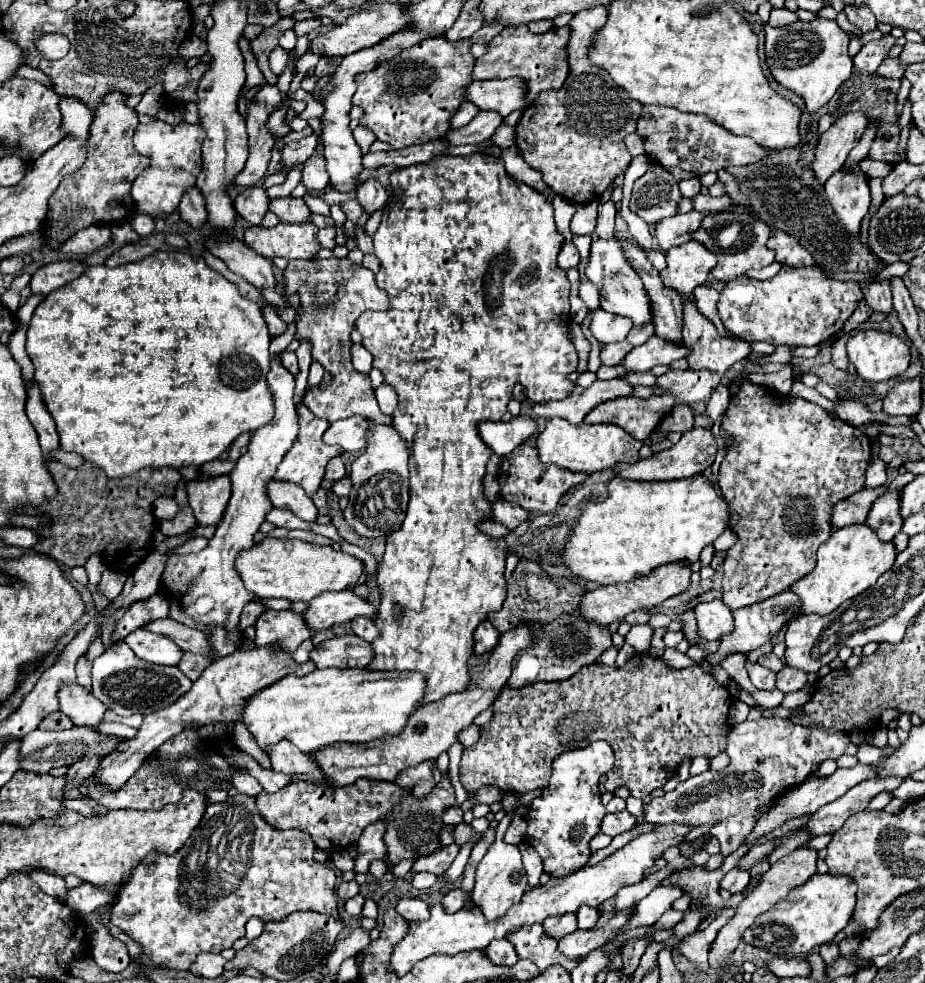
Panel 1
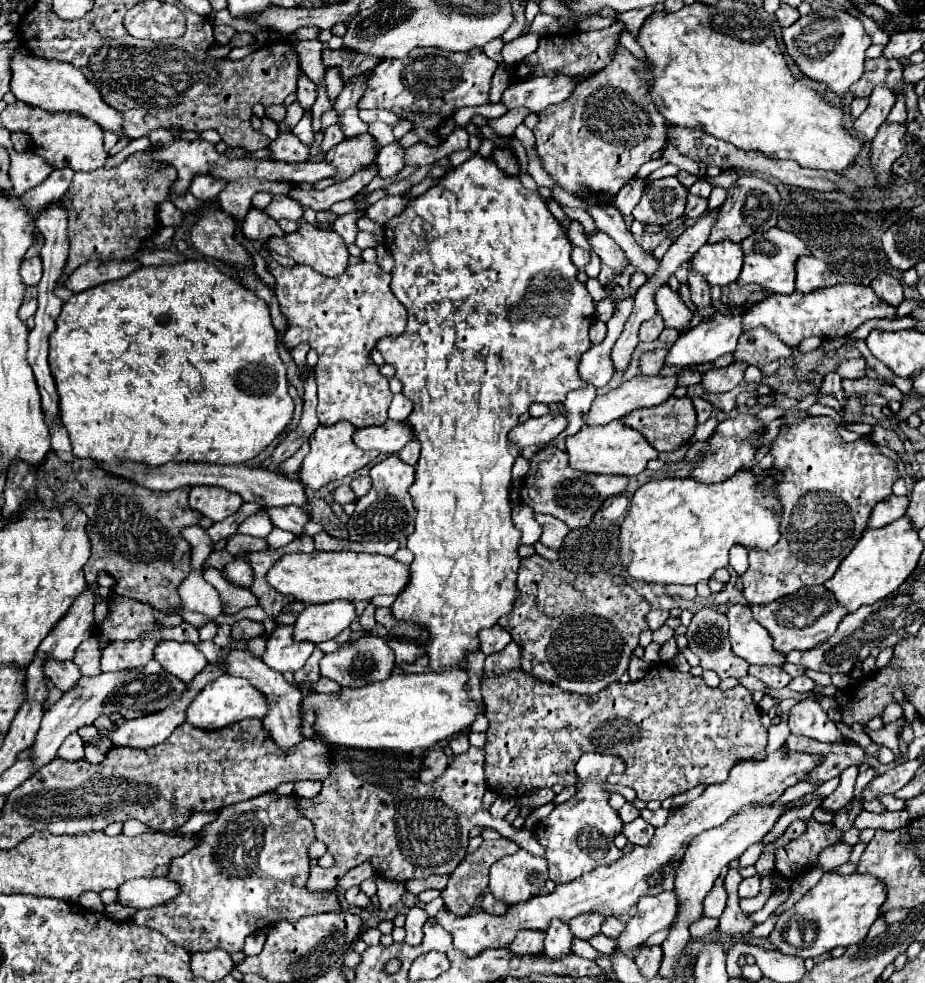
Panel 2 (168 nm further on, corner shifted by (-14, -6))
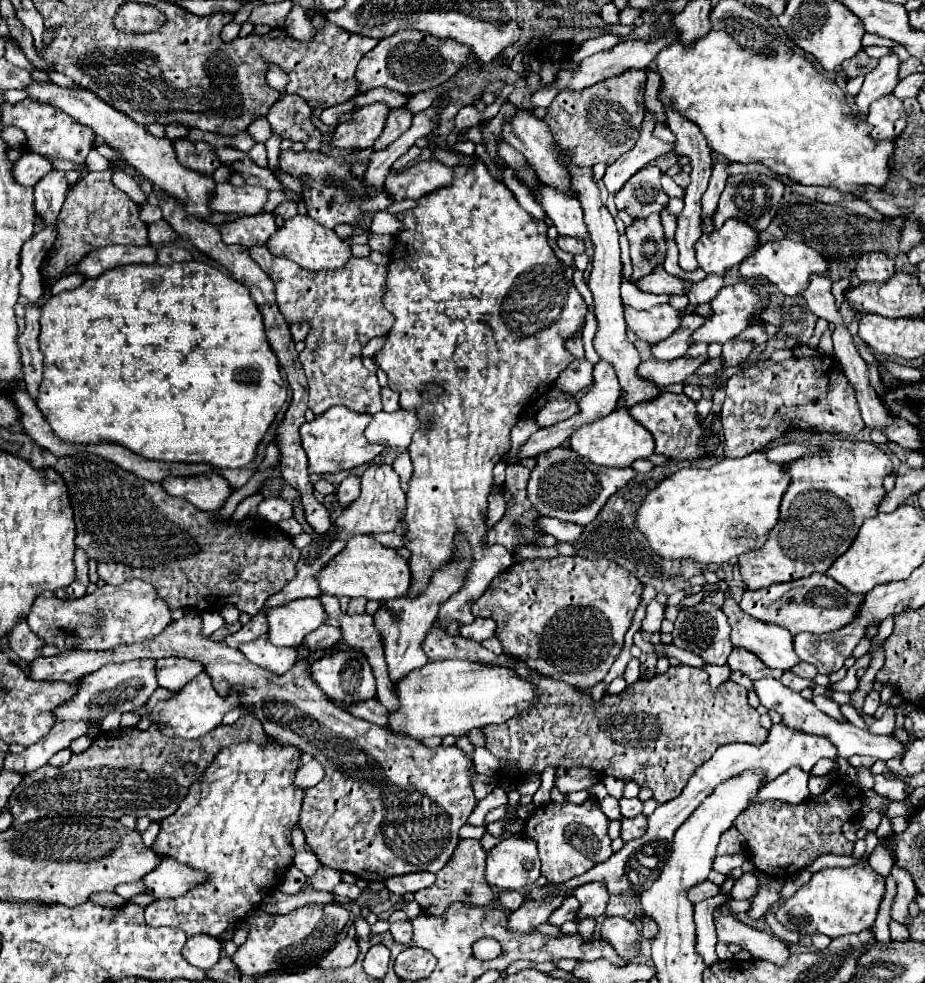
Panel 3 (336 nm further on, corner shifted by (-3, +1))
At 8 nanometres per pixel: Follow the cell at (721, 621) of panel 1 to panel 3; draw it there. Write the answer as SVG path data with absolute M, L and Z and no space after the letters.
M726 598L724 600L724 606L722 606L722 612L728 616L728 622L732 626L732 634L730 634L730 640L734 646L740 646L740 648L746 648L750 650L752 654L756 654L768 668L780 668L780 670L790 670L792 666L800 664L800 658L796 656L794 652L794 646L792 646L792 634L776 624L766 624L766 622L760 622L748 614L744 614L740 610L740 606L732 600L732 598Z

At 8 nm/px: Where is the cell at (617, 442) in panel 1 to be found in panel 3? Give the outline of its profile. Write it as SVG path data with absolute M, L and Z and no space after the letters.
M618 408L612 414L608 414L608 418L602 418L598 422L592 422L576 430L576 434L572 434L570 438L570 448L598 466L624 468L624 466L632 466L634 460L650 458L654 454L654 436L630 416L628 408L624 410Z

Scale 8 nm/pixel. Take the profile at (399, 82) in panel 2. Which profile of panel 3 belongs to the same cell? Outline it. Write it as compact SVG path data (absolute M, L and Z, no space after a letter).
M402 30L400 34L382 38L378 46L360 60L360 66L356 70L356 78L360 82L358 90L366 92L376 86L386 86L390 90L398 90L406 96L412 96L416 92L428 90L450 80L458 72L458 68L468 60L468 54L470 48L460 42L432 38L432 34L424 32Z

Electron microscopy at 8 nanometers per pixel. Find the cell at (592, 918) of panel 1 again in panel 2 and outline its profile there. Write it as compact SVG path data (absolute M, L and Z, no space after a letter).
M607 917L603 921L603 925L601 925L601 933L607 935L607 937L611 937L611 939L617 939L619 933L623 931L623 927L625 927L625 923L619 921L617 917Z

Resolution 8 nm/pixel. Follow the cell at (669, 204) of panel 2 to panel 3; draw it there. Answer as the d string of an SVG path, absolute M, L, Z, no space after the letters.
M646 166L634 174L616 194L616 208L628 212L632 218L646 218L666 208L668 194L660 186L662 172L656 166Z

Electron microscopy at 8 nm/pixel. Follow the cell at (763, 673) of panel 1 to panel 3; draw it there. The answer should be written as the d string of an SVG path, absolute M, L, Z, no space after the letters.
M740 648L732 650L732 654L728 656L728 666L732 670L744 672L750 680L760 680L766 676L780 678L784 674L782 670L772 670L772 668L764 666L764 662L760 662L760 658L756 658L756 654L752 654L748 650L740 650Z

